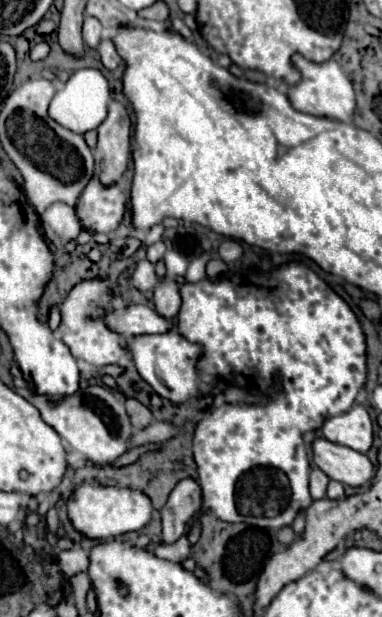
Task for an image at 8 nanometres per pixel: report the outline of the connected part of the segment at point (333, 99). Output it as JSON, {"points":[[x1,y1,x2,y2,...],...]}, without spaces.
{"points":[[296,54,292,60,294,60,296,68,302,74,302,80,298,84,290,86,290,90,288,90,288,98,290,98,292,106,296,110,308,112,312,116,328,116,332,120,350,122,352,120,352,114,354,114,354,108,356,108,356,98,354,98,352,82,342,72,342,68,334,60,316,64,316,62,310,62,310,60,302,58,300,54]]}

